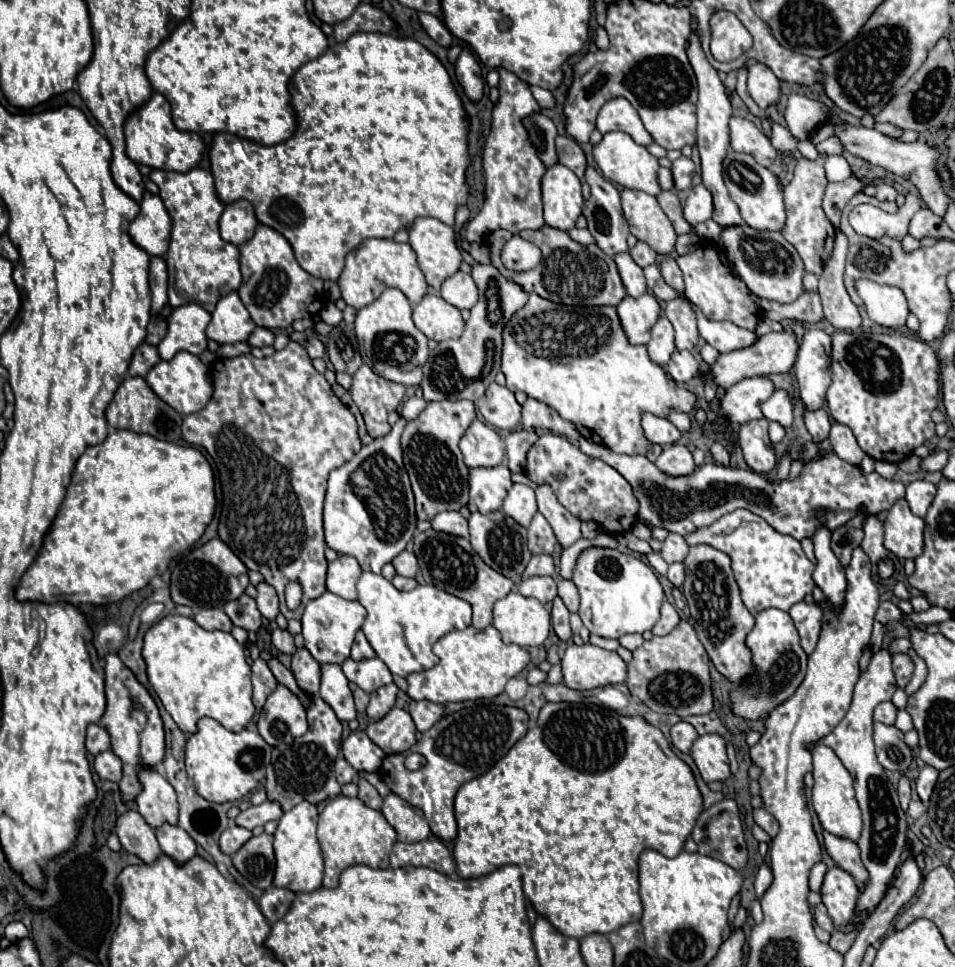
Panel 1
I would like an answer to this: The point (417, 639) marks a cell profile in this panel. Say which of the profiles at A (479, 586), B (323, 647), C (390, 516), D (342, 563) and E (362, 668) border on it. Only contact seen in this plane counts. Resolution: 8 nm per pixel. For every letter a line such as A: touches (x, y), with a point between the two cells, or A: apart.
A: touches (454, 595)
B: touches (365, 610)
C: touches (372, 572)
D: touches (356, 585)
E: touches (385, 664)

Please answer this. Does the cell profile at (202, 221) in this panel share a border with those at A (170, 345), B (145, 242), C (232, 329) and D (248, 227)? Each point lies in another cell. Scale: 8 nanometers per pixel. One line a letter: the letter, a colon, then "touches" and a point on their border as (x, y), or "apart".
A: touches (194, 302)
B: touches (171, 223)
C: touches (221, 297)
D: touches (219, 231)

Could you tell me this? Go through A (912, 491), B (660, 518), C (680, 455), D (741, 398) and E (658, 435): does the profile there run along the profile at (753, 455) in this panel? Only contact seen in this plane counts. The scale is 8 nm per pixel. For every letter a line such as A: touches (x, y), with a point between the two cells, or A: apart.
A: apart
B: touches (758, 472)
C: apart
D: touches (752, 419)
E: apart

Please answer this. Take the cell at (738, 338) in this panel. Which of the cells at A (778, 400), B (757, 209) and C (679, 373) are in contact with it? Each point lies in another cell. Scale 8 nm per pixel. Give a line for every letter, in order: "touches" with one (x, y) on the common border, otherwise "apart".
A: apart
B: apart
C: apart

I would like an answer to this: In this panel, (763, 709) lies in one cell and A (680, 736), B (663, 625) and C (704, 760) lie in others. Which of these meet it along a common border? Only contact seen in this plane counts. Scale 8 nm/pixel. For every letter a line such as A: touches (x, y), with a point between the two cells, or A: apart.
A: apart
B: apart
C: apart

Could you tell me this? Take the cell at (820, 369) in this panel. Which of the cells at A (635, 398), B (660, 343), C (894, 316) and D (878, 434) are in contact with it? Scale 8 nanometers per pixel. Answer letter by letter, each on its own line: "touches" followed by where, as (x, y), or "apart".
A: apart
B: apart
C: apart
D: touches (828, 368)

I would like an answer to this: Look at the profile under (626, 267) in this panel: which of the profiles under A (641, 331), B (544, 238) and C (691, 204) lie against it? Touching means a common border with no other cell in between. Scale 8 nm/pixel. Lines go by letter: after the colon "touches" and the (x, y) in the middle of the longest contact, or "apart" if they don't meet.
A: touches (636, 296)
B: touches (619, 275)
C: apart

